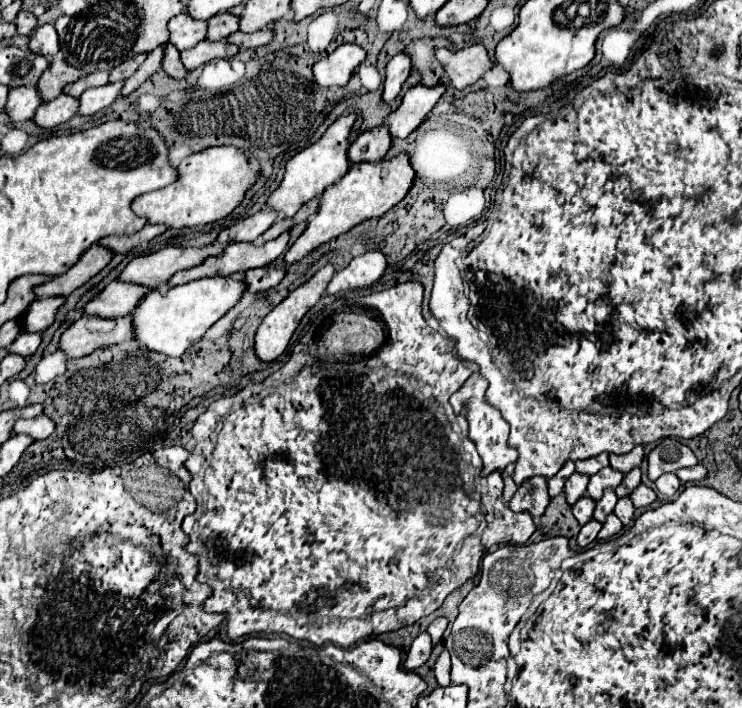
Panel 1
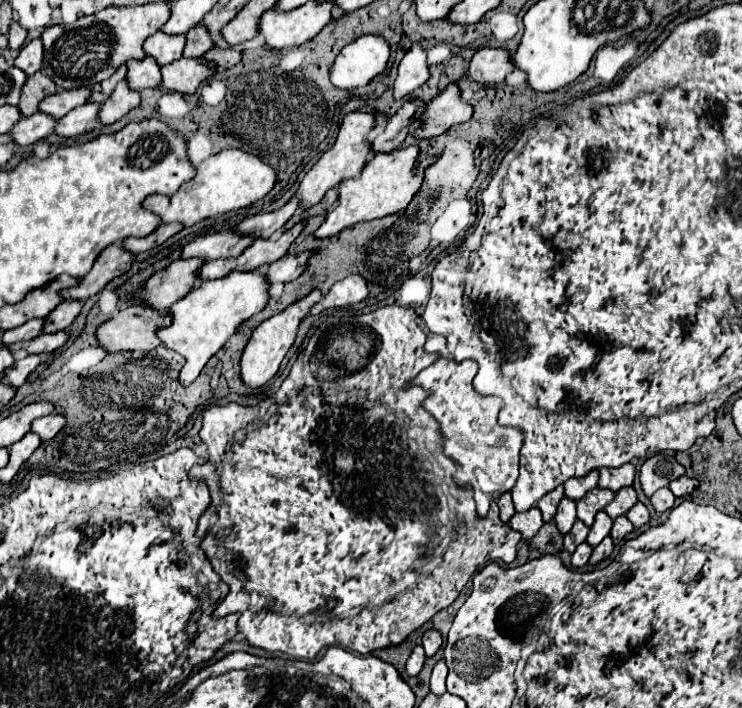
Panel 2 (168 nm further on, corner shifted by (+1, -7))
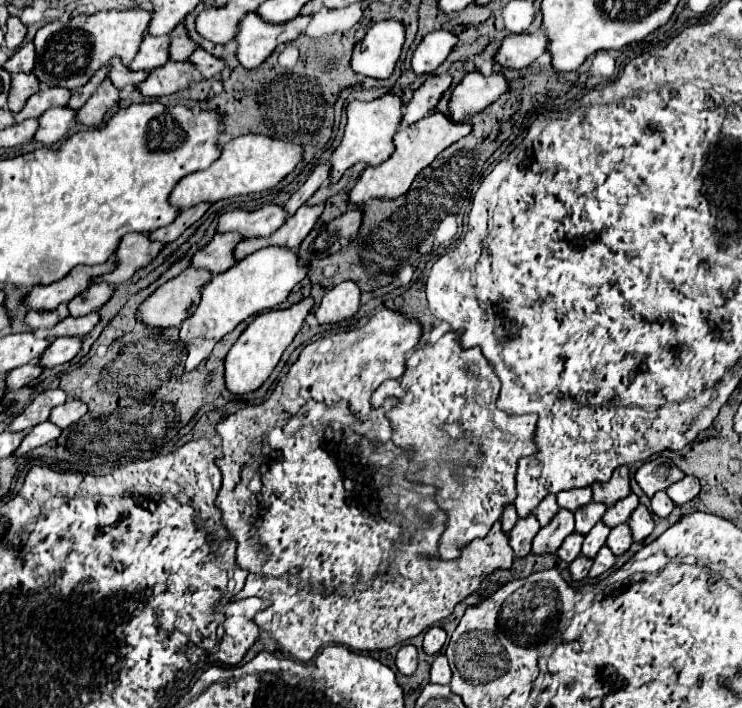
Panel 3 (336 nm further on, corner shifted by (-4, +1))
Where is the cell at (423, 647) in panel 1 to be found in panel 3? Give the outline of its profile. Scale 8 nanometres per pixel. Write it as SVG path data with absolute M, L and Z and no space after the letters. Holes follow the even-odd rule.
M406 644L400 648L398 656L396 656L396 666L402 674L414 674L416 666L418 666L418 648L412 644Z

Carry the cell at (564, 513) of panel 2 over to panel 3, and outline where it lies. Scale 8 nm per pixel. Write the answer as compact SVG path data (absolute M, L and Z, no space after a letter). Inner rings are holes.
M560 508L558 514L536 534L532 550L536 554L552 554L560 548L570 532L574 532L574 512L568 508Z

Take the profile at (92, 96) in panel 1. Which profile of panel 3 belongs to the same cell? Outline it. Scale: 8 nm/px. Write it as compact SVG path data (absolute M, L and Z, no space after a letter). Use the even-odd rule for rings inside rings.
M68 106L50 108L38 120L40 120L40 128L38 128L34 140L50 146L50 144L62 142L68 136L70 126L76 122L76 110L72 110Z

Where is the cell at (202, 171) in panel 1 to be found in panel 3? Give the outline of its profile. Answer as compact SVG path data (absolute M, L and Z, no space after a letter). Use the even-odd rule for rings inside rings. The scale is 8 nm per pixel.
M260 134L238 136L222 148L220 158L210 168L184 176L172 190L170 204L176 206L178 210L184 210L200 202L218 202L232 196L264 192L268 188L274 188L280 180L284 180L300 160L302 160L302 148L296 144Z

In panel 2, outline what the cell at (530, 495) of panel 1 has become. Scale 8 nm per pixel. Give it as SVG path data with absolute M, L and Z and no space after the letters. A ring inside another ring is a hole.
M531 508L527 512L521 512L521 514L515 514L509 522L509 526L517 532L521 532L521 540L529 540L533 538L539 528L543 526L543 520L541 520L541 512L539 508Z

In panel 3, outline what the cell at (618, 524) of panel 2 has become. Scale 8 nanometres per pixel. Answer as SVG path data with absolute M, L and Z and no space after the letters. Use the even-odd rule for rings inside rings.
M620 524L620 526L612 528L606 544L610 546L610 550L612 550L616 556L624 554L624 552L630 548L630 544L632 544L632 530L630 530L630 526L628 526L628 524Z

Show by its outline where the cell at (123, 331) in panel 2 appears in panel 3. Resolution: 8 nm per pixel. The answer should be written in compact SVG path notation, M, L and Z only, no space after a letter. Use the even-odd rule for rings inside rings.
M186 268L180 276L158 286L140 306L138 322L148 328L172 328L180 326L190 316L192 304L200 300L200 288L210 280L206 270Z

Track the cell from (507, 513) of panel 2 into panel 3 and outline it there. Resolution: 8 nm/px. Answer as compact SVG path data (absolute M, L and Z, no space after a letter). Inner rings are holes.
M514 504L504 506L504 514L502 514L502 530L504 530L504 532L510 532L512 526L516 524L516 520L518 520L518 514L516 514Z

